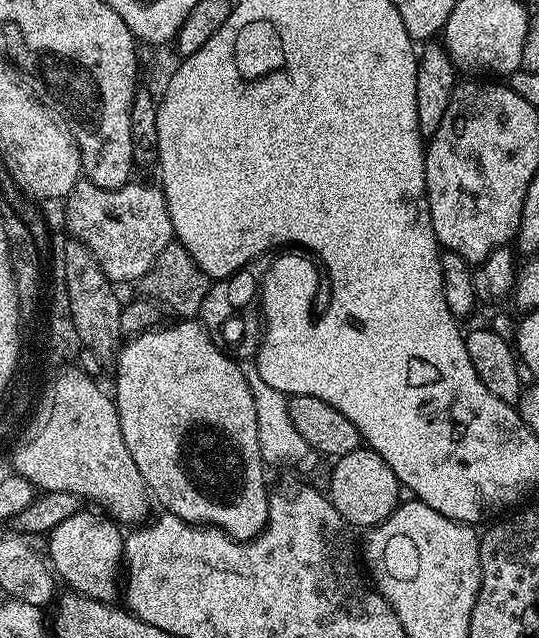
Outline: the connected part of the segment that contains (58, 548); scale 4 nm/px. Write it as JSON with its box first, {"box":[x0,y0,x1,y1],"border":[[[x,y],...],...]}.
{"box":[47,512,123,603],"border":[[[82,512],[67,516],[63,524],[55,524],[47,535],[47,562],[52,573],[69,585],[66,587],[70,591],[81,594],[84,598],[96,598],[99,602],[112,603],[116,599],[113,597],[116,594],[118,597],[119,594],[116,572],[123,566],[123,530],[114,519],[104,513],[96,513]]]}

